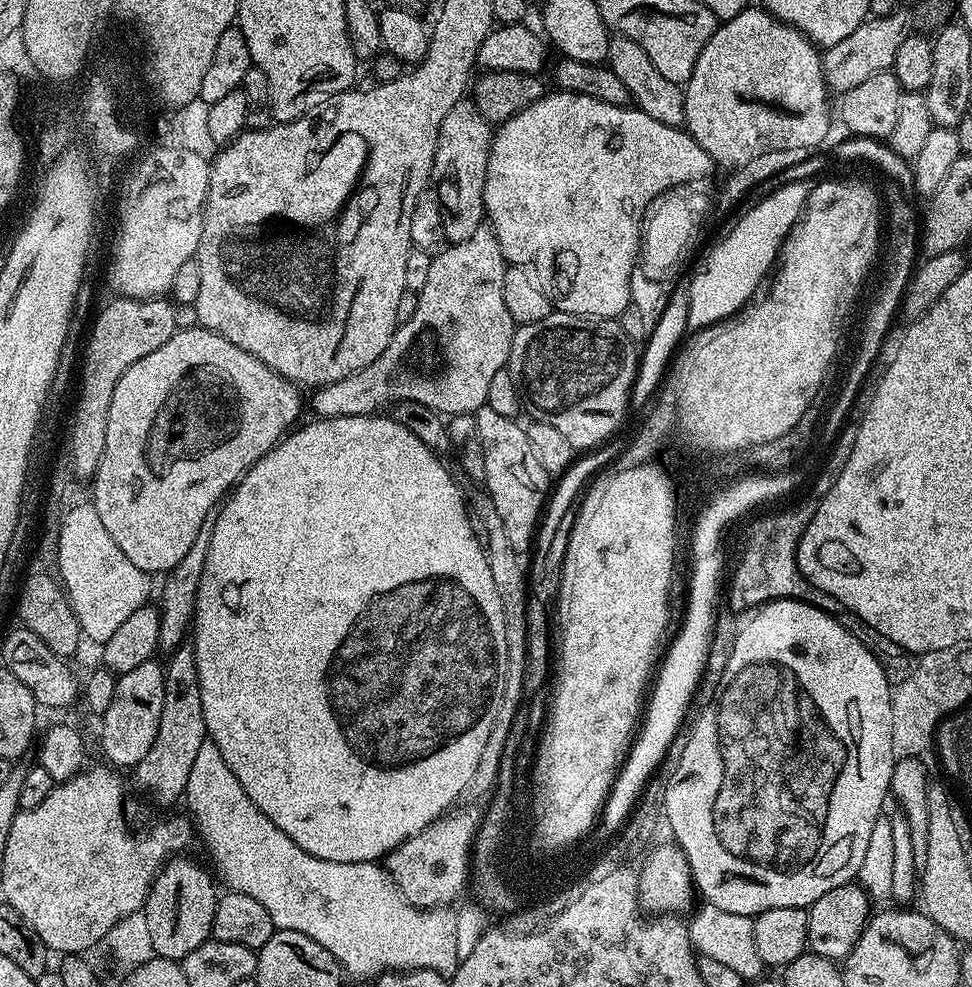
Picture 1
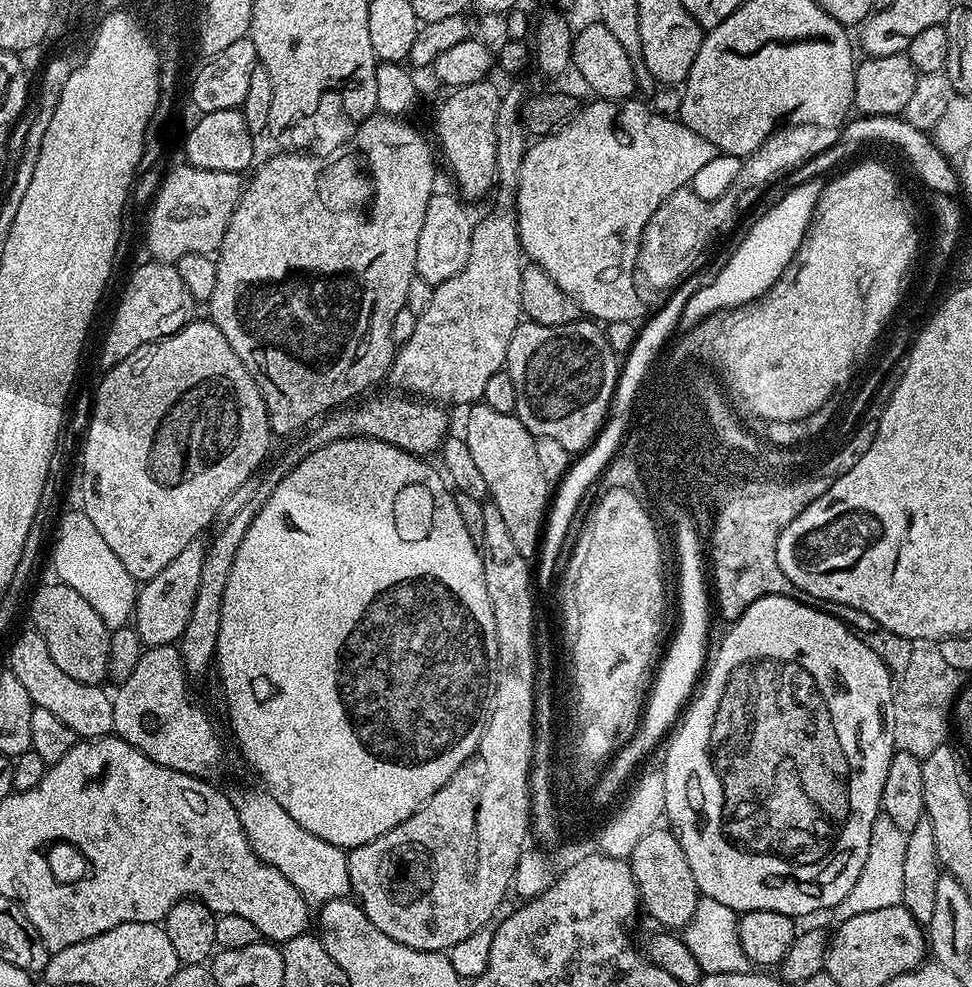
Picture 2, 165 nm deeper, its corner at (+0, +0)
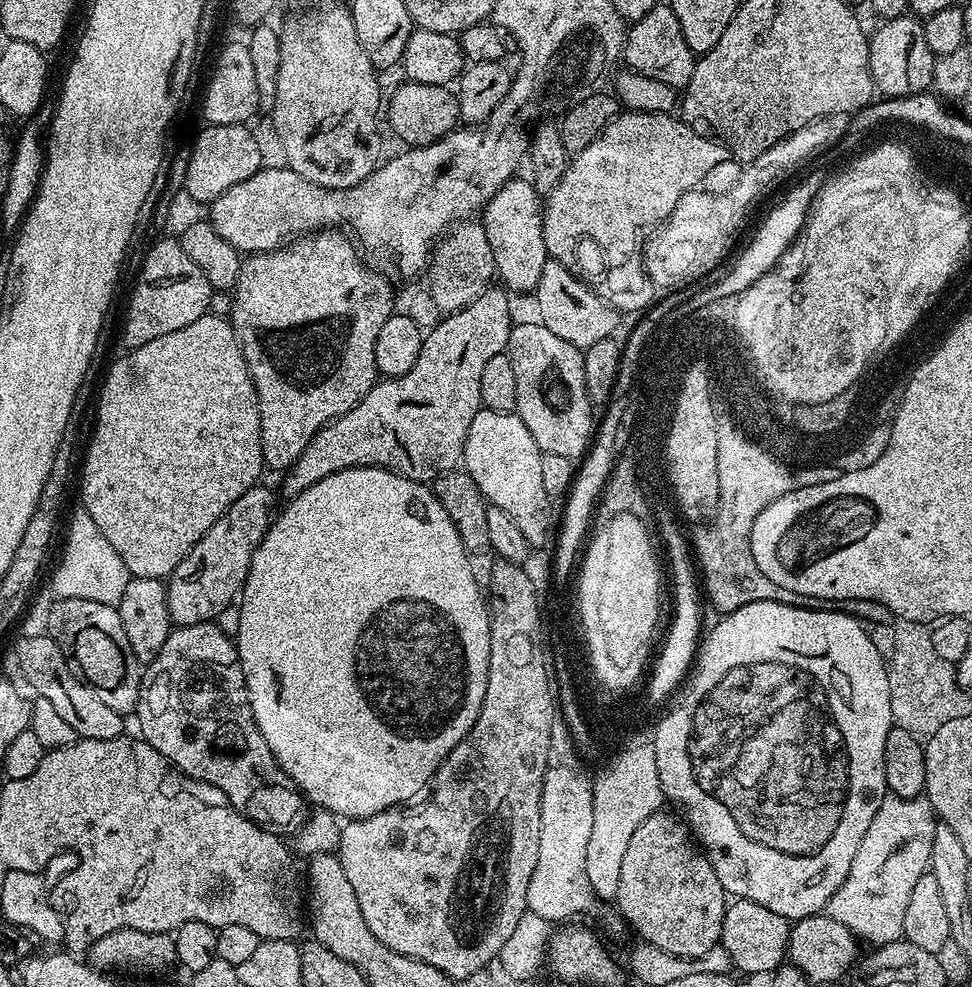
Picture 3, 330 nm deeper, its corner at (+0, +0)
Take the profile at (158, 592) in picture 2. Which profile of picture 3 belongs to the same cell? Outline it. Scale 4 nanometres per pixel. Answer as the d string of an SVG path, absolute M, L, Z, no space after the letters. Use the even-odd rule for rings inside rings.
M263 486L246 490L238 502L234 502L194 542L190 554L178 562L178 566L167 577L168 613L173 625L190 626L191 624L206 624L215 621L228 607L237 603L238 597L244 591L246 574L250 570L250 562L254 558L254 550L260 548L264 535L274 519L271 508L277 507L272 492Z

